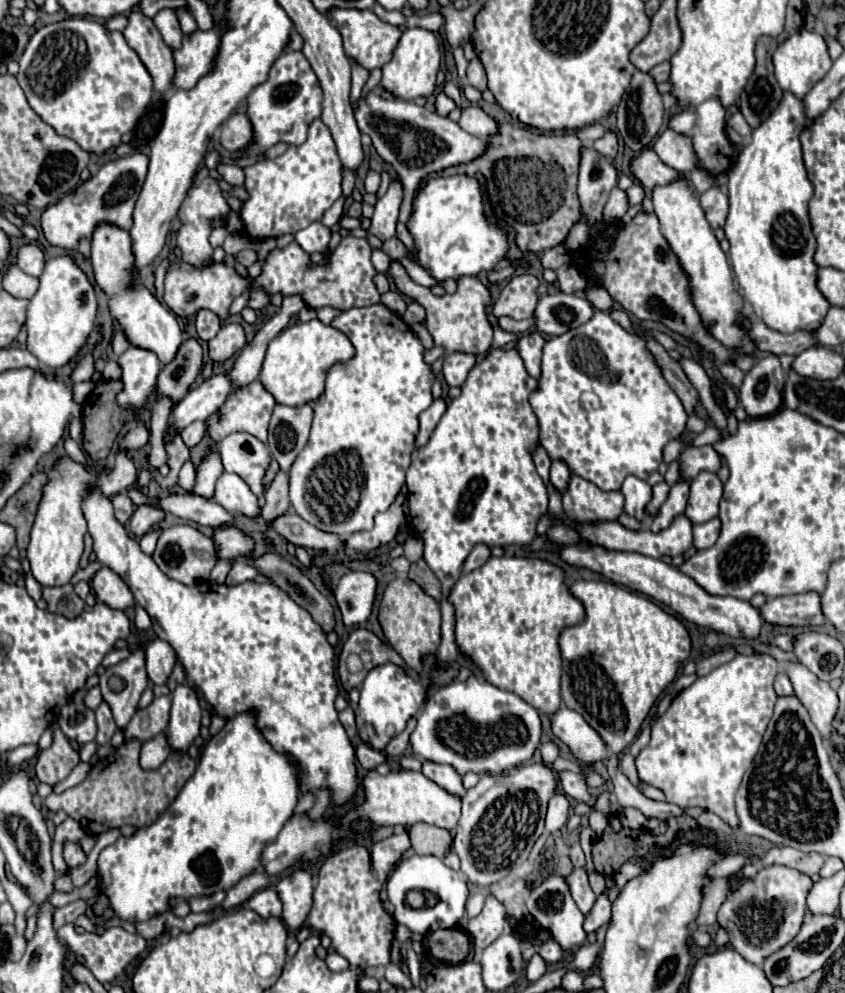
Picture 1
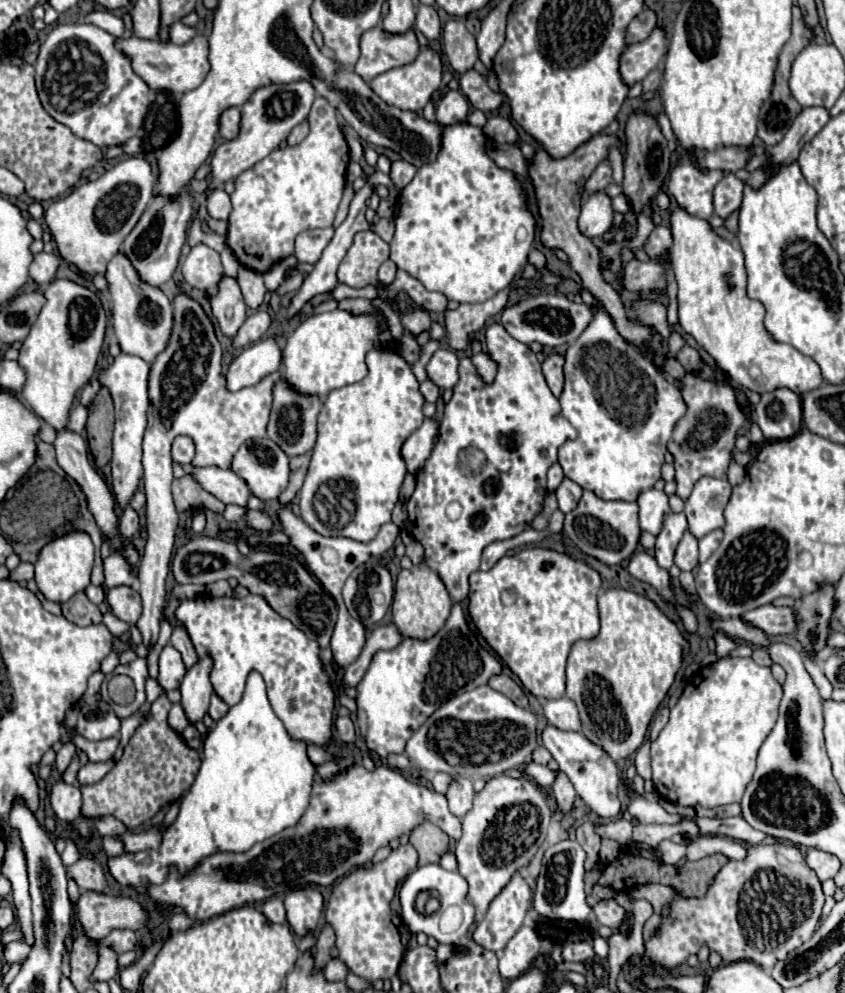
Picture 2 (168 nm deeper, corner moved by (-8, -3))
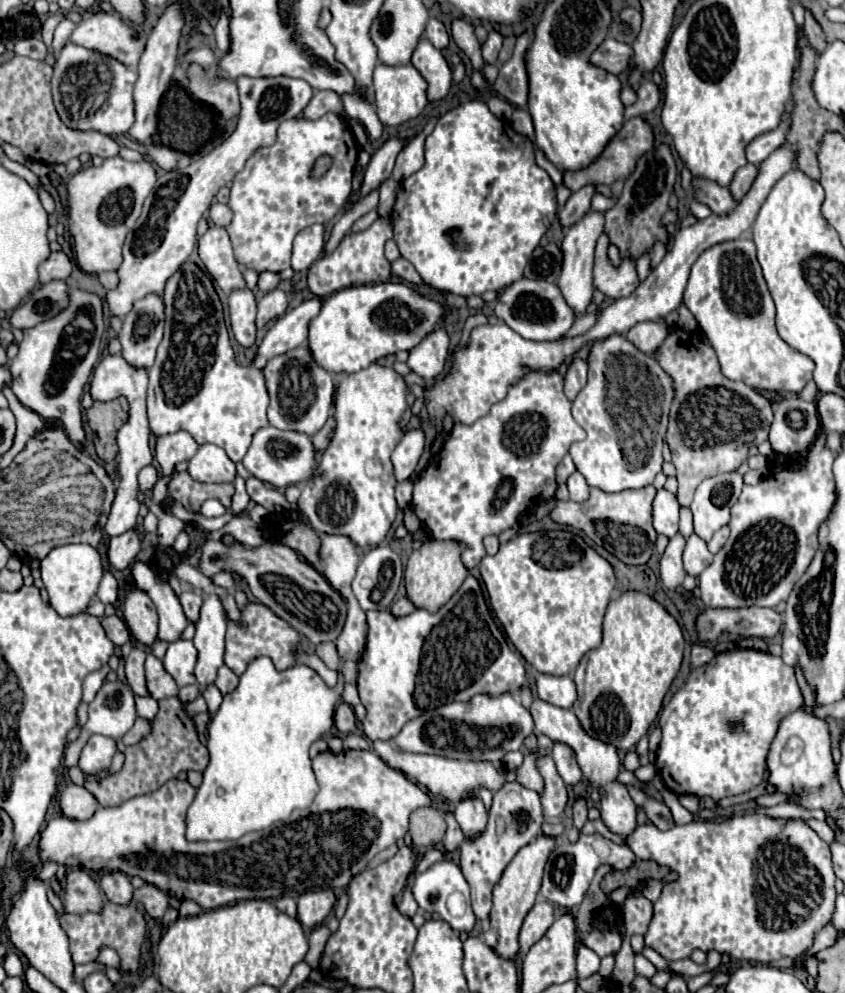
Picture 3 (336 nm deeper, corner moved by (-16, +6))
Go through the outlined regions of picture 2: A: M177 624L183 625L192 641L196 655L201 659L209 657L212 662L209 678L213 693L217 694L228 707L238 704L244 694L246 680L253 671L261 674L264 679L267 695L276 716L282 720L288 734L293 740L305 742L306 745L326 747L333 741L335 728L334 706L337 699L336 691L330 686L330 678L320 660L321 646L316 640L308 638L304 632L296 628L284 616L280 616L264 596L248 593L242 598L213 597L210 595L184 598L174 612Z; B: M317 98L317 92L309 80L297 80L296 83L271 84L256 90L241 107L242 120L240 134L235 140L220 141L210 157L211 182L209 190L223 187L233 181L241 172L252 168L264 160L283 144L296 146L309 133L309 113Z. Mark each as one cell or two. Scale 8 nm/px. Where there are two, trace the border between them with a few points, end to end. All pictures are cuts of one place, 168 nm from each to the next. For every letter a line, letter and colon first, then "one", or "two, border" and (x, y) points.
A: one
B: two, border (308, 121), (305, 120), (296, 125), (288, 133), (284, 140), (285, 143)

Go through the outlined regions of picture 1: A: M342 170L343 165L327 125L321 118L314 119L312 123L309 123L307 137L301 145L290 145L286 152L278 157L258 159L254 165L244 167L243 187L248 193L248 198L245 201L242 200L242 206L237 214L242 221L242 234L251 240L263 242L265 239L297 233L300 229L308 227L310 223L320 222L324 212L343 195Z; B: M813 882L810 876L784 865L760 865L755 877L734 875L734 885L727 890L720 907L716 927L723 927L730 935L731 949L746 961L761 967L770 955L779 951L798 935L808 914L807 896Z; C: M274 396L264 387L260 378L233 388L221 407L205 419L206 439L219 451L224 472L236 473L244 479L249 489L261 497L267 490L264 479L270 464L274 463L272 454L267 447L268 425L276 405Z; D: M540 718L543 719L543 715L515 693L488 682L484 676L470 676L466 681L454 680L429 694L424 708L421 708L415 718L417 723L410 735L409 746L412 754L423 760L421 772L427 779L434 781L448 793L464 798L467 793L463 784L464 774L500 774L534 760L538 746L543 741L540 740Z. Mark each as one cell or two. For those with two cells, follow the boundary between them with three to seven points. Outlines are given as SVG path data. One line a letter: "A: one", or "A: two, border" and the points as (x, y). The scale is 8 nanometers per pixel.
A: one
B: one
C: two, border (266, 444), (249, 432), (236, 431), (231, 432), (214, 445)
D: two, border (423, 761), (431, 760), (433, 762), (450, 764), (462, 776)

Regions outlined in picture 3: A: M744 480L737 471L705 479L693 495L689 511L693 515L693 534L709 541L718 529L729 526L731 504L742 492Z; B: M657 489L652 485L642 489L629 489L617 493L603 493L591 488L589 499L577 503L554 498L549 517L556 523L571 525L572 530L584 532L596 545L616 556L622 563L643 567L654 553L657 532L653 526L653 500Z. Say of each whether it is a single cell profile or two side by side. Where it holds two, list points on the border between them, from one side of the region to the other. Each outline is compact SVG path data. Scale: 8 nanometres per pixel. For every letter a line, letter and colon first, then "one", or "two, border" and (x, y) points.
A: one
B: one

